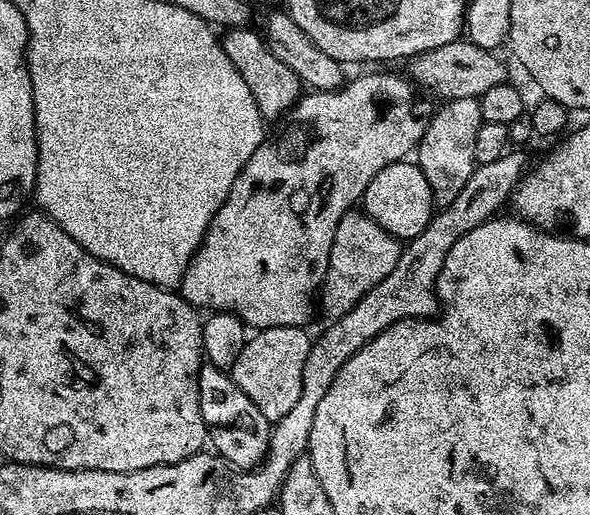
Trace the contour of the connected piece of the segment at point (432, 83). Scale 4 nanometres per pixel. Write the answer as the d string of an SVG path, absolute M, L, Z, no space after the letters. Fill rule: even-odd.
M459 39L452 43L444 43L444 47L439 49L416 54L405 62L404 68L407 69L405 72L409 80L419 90L431 89L446 101L479 98L491 87L507 84L506 65L496 54L497 52L480 47L468 39Z

